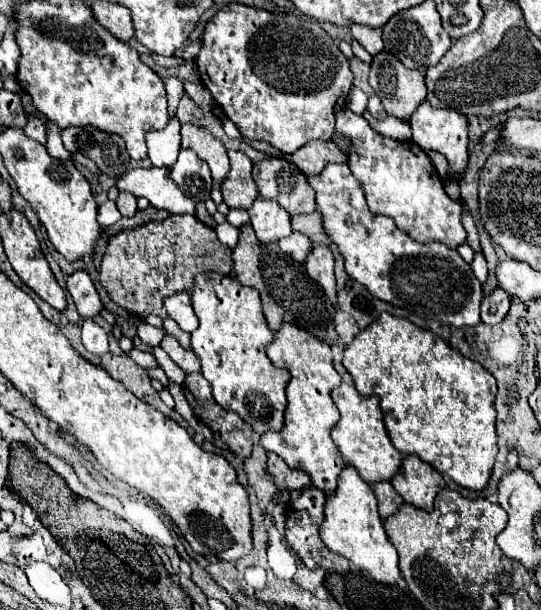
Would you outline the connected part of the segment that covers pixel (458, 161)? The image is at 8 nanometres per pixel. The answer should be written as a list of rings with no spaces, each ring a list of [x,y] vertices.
[[[422,103],[410,117],[412,125],[412,141],[418,143],[423,150],[440,151],[448,159],[448,175],[442,177],[444,187],[450,183],[462,183],[462,177],[468,169],[468,123],[466,117],[452,109],[438,109],[430,103]]]

